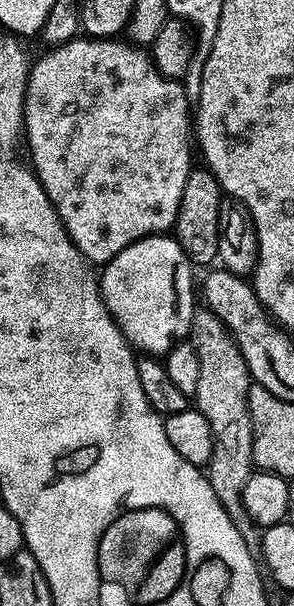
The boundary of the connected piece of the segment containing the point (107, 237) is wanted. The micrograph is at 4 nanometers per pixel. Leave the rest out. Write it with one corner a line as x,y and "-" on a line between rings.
76,37
43,53
47,55
30,64
23,106
25,143
31,146
30,166
59,211
69,237
96,265
106,265
133,241
170,232
185,181
193,170
187,144
193,139
187,88
178,79
166,79
146,50
119,41
115,37

